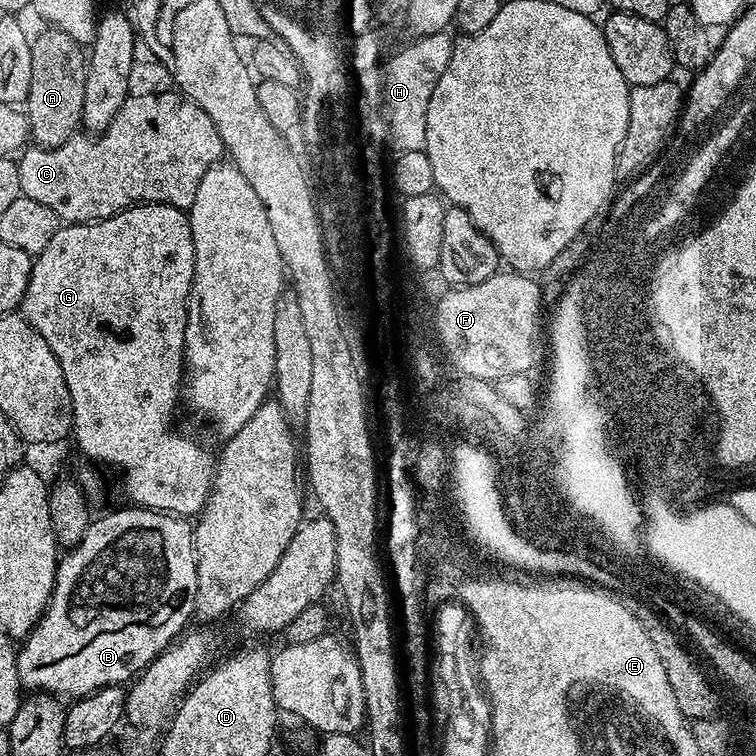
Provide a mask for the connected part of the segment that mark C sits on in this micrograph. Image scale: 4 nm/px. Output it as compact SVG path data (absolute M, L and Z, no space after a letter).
M171 90L145 96L129 95L105 132L95 138L75 134L57 148L28 146L18 156L20 191L42 206L50 206L61 221L69 224L90 224L118 214L133 204L169 204L185 210L191 208L198 182L213 164L221 163L224 143L210 118L192 100Z

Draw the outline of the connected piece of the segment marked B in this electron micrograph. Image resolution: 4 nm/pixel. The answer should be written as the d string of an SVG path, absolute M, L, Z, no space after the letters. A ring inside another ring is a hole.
M123 507L97 520L95 517L86 534L82 534L82 542L59 557L48 608L32 633L23 637L24 645L19 645L16 654L18 678L29 693L79 698L106 686L127 685L189 627L198 594L193 525L183 516L156 512L153 508ZM175 608L177 625L164 624Z

